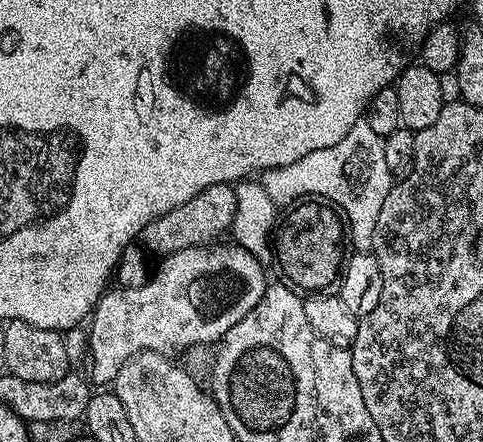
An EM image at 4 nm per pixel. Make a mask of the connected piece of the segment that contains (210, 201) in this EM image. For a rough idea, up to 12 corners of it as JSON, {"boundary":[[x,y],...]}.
{"boundary":[[208,185],[148,221],[154,257],[205,247],[231,230],[237,193]]}

